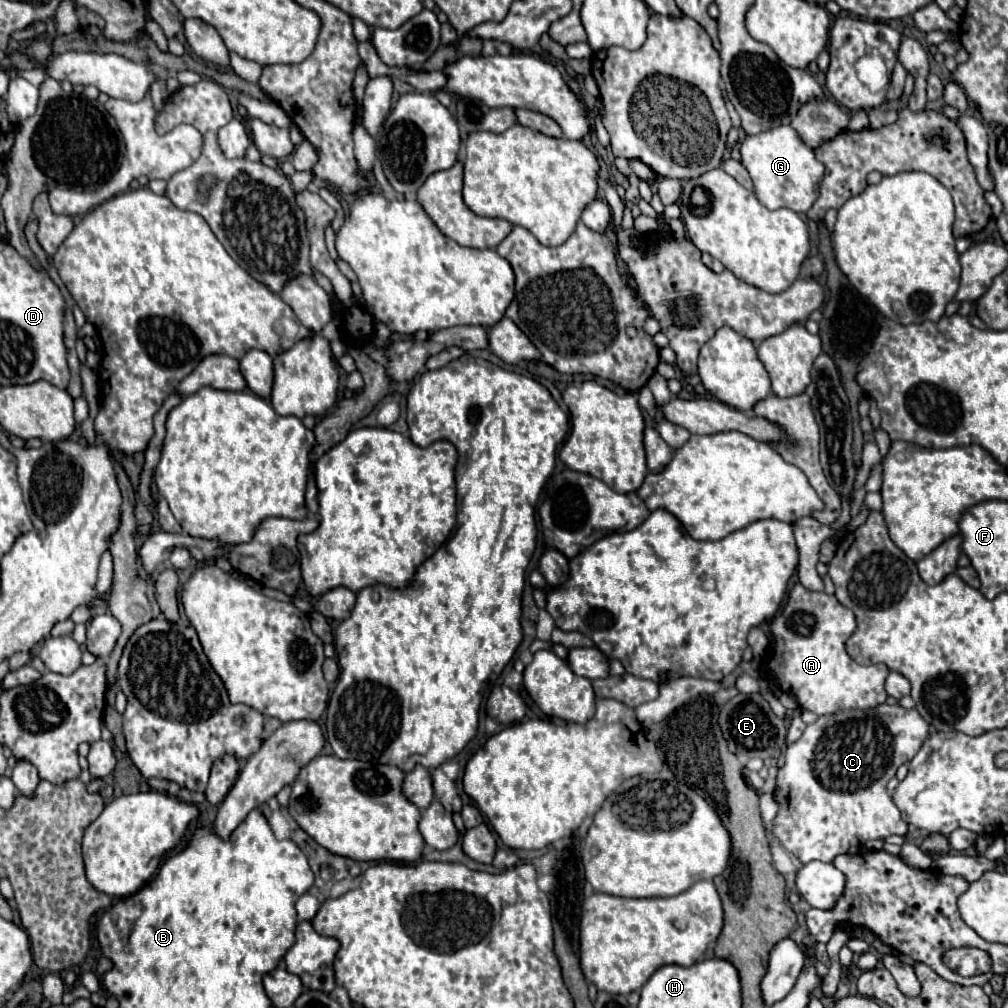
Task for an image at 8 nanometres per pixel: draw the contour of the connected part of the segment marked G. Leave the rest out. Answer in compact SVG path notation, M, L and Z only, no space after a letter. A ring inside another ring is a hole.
M791 125L745 137L741 143L741 157L753 179L755 195L767 209L787 207L795 213L807 213L819 197L819 183L823 179L825 165L817 161L813 149L803 143Z

